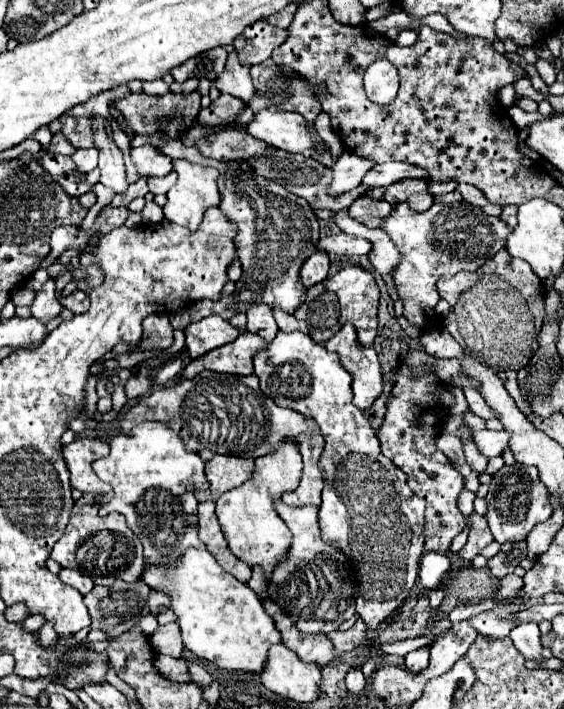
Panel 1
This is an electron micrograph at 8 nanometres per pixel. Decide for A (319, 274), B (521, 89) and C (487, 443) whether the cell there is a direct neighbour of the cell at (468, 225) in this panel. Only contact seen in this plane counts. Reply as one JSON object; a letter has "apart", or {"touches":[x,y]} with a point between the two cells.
{"A":"apart","B":"apart","C":"apart"}

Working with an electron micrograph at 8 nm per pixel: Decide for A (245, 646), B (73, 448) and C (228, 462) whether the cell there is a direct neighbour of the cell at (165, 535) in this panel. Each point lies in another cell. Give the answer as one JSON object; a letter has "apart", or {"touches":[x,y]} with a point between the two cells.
{"A":{"touches":[175,557]},"B":{"touches":[96,473]},"C":{"touches":[202,489]}}

